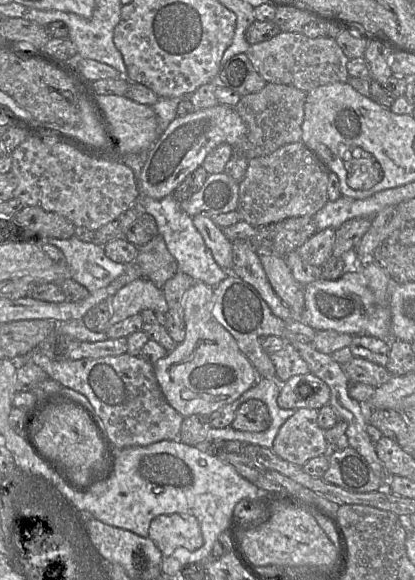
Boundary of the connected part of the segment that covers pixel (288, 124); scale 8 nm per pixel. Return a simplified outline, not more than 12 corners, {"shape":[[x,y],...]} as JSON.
{"shape":[[267,83],[234,110],[250,160],[300,141],[306,92]]}

